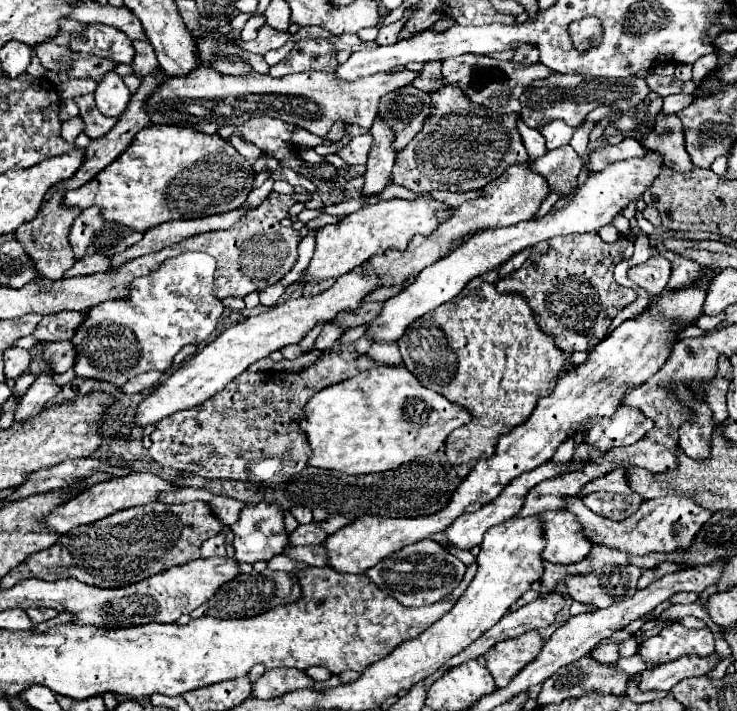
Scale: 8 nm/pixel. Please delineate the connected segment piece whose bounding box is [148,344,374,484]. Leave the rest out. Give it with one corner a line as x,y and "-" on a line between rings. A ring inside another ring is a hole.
346,346
338,352
324,350
322,360
316,364
300,370
300,372
242,372
238,378
234,378
224,390
208,398
202,406
176,412
164,420
160,420
150,434
152,446
150,456
162,464
170,466
178,472
196,474
208,480
246,480
246,482
262,482
262,484
278,484
294,474
302,472
310,460
310,444
306,438
306,432
300,430
298,418
302,414
304,404
322,388
336,384
340,380
356,376
368,368
372,368
374,362
366,354
356,354
354,346

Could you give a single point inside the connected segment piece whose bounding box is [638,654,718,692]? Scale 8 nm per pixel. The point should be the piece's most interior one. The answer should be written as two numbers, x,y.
661,679

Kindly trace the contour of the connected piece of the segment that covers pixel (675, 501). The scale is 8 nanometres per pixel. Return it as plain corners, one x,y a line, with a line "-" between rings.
662,496
644,500
644,504
624,522
614,522
594,514
582,504
580,498
564,498
564,510
572,512
582,524
584,534
598,544
618,548
628,554
648,554
648,552
674,552
678,548
688,548
700,530
700,526
714,514
698,506
694,496

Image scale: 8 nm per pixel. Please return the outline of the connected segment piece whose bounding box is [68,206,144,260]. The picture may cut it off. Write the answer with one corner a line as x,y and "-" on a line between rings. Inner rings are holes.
90,206
84,208
74,220
68,234
68,242
74,252
74,258
80,260
82,256
92,256
98,252
118,254
134,246
142,236
142,232
104,220
100,216
100,208

